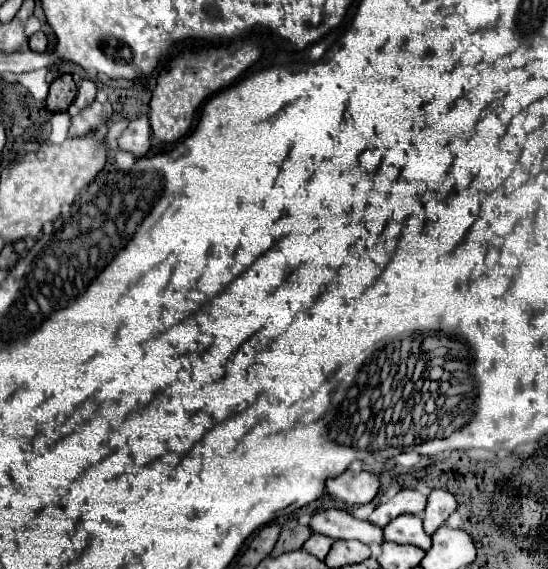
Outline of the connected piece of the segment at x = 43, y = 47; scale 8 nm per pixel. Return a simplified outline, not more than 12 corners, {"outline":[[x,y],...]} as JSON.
{"outline":[[35,32],[29,38],[29,48],[47,52],[47,36]]}

